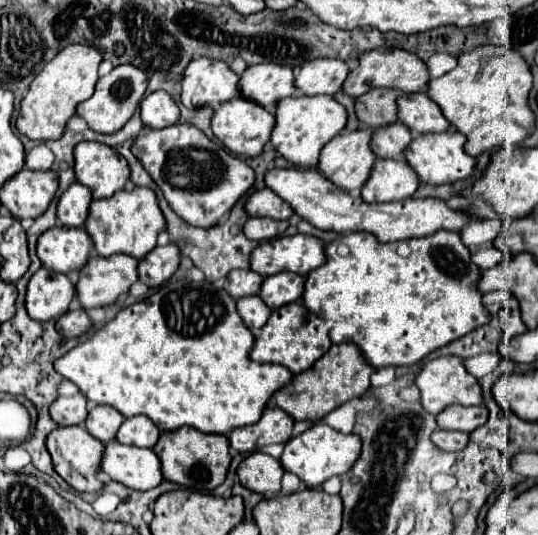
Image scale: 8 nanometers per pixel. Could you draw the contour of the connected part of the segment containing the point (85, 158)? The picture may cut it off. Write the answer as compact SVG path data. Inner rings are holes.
M81 142L73 150L75 178L87 186L93 198L109 198L129 180L127 160L99 142Z

